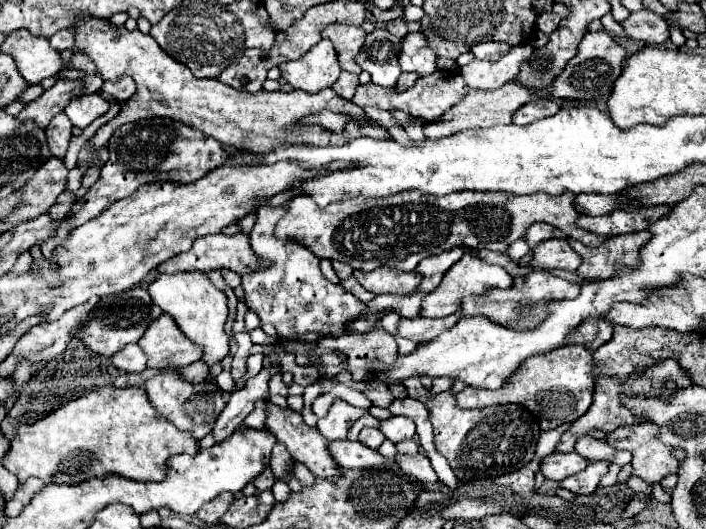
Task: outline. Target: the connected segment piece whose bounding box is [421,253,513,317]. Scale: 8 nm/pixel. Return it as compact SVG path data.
M465 253L443 277L439 287L431 291L421 307L421 317L447 317L453 315L461 309L461 299L467 295L481 295L487 289L511 289L513 287L513 277L507 275L507 271L499 265L491 265L475 255Z

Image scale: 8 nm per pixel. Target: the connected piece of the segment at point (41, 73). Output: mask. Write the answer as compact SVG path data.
M19 29L11 33L1 45L1 53L13 57L17 71L29 85L37 85L47 77L57 75L63 69L63 61L47 39L33 37Z

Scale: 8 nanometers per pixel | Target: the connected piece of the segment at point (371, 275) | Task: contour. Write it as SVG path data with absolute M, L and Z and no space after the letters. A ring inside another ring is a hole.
M377 267L373 271L355 271L355 279L371 293L409 293L421 283L421 275L415 271L399 271L391 267Z

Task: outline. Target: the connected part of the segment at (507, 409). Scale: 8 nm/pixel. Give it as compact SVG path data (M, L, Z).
M417 375L407 377L403 385L407 387L409 397L419 399L429 409L429 417L435 431L435 447L449 461L457 479L469 481L497 477L501 473L511 473L531 463L541 435L541 427L533 413L529 413L525 407L513 403L485 409L461 409L453 391L431 395L419 383Z

